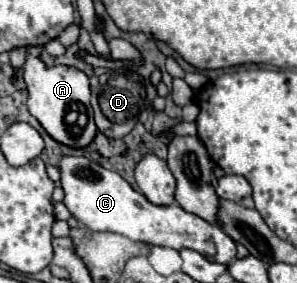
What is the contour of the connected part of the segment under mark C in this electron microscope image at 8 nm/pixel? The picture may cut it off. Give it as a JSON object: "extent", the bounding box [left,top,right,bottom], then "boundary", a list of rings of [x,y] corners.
{"extent":[60,155,236,263],"boundary":[[[66,155],[62,157],[60,165],[60,183],[64,189],[64,205],[68,207],[68,211],[80,221],[84,223],[88,229],[92,231],[112,231],[112,233],[120,233],[126,235],[132,241],[142,241],[148,245],[160,245],[160,247],[172,247],[176,251],[182,249],[194,249],[200,255],[204,255],[208,261],[214,263],[228,263],[230,259],[236,257],[236,243],[218,227],[212,225],[188,211],[184,211],[180,205],[168,205],[168,207],[160,207],[150,203],[142,193],[138,193],[136,189],[132,189],[118,173],[104,169],[102,165],[98,165],[96,161],[90,161],[88,157],[76,157],[76,155]]]}

